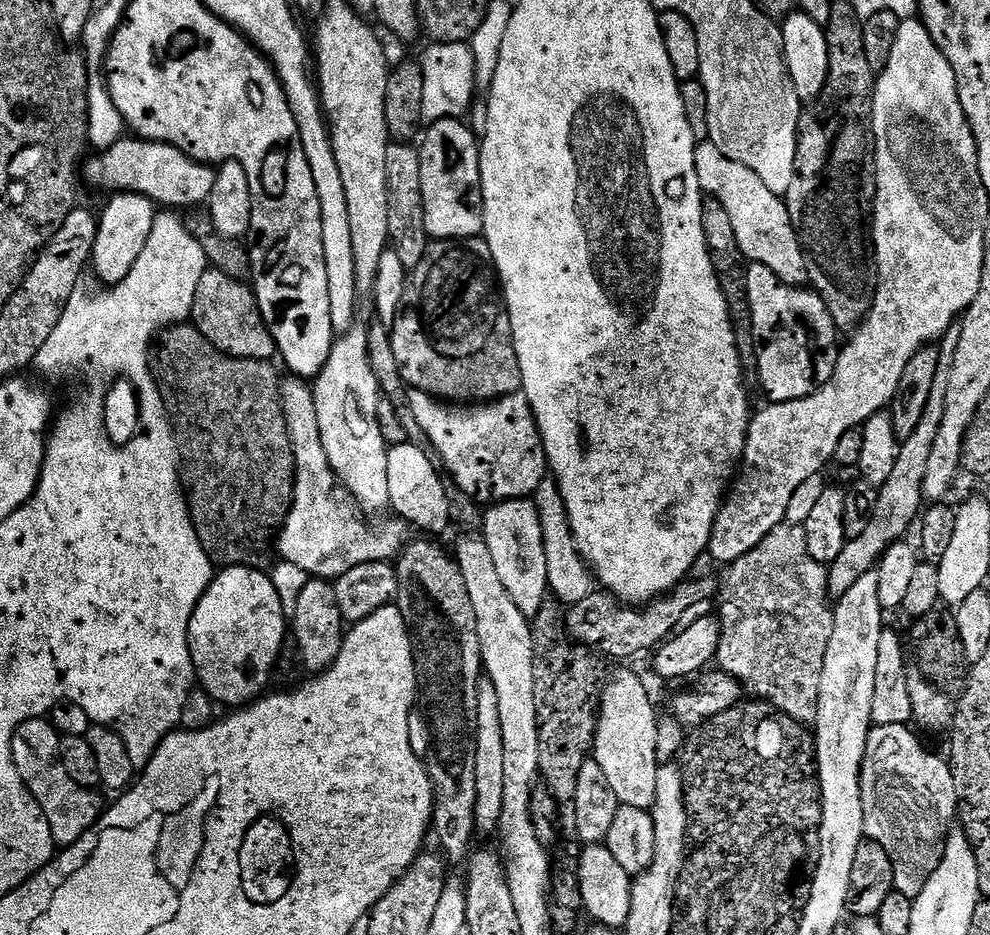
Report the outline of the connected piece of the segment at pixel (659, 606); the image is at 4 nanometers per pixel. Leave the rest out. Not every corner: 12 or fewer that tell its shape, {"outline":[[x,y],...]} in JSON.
{"outline":[[689,578],[642,607],[594,590],[565,613],[565,633],[606,658],[651,651],[713,579]]}

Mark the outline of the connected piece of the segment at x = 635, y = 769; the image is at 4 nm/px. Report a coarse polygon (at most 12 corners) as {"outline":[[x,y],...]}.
{"outline":[[616,672],[598,697],[594,759],[621,804],[651,809],[658,715]]}

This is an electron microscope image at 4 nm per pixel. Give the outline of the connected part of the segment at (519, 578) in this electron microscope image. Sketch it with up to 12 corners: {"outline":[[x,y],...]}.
{"outline":[[535,499],[485,507],[502,586],[534,618],[550,592]]}

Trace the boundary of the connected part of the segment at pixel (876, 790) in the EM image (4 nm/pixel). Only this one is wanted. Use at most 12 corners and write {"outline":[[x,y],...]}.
{"outline":[[868,729],[864,835],[913,901],[958,820],[949,761]]}

